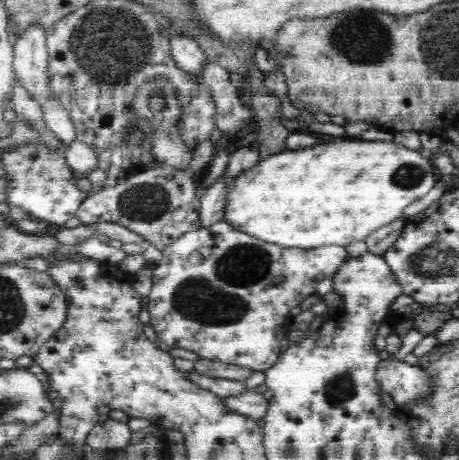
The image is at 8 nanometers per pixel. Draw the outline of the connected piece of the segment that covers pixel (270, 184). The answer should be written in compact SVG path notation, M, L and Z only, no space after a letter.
M348 138L348 142L332 142L324 145L315 146L314 148L305 148L302 150L290 150L272 154L269 158L260 159L259 162L244 172L235 173L223 182L226 187L225 200L223 205L223 222L229 224L234 229L253 236L255 239L266 240L266 242L274 242L280 244L284 248L312 248L328 247L328 244L336 244L338 246L346 246L358 240L364 240L370 232L382 228L400 219L402 212L406 206L410 206L412 202L424 198L426 193L437 183L436 176L432 173L433 164L430 159L424 158L419 151L411 150L402 145L397 145L393 141L363 141L358 142L358 138Z

